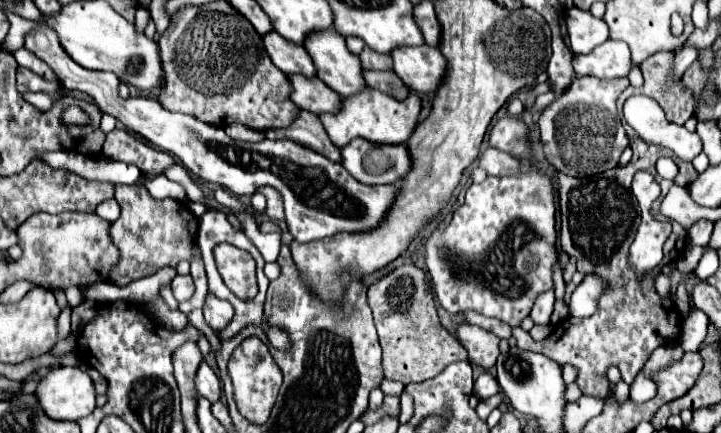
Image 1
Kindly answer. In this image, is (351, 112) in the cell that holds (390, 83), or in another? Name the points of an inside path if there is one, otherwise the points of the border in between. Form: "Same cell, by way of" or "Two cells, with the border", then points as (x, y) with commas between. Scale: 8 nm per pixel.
Two cells, with the border (367, 87), (372, 87), (373, 89), (379, 90), (380, 92), (392, 95), (392, 98), (396, 98), (396, 100), (405, 100), (411, 93)

